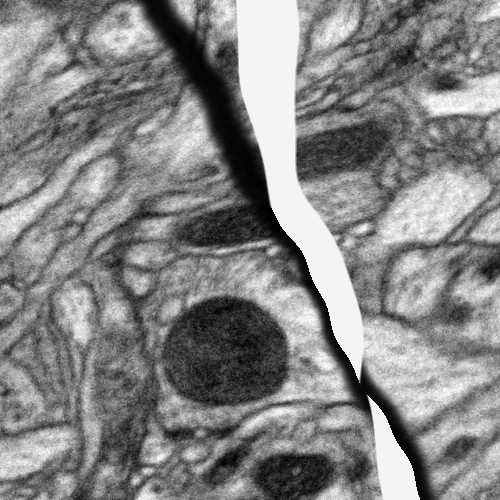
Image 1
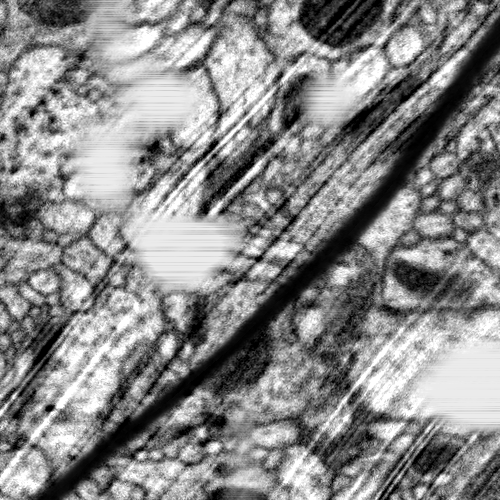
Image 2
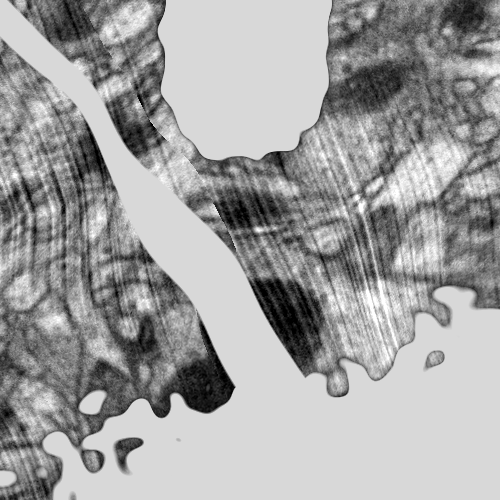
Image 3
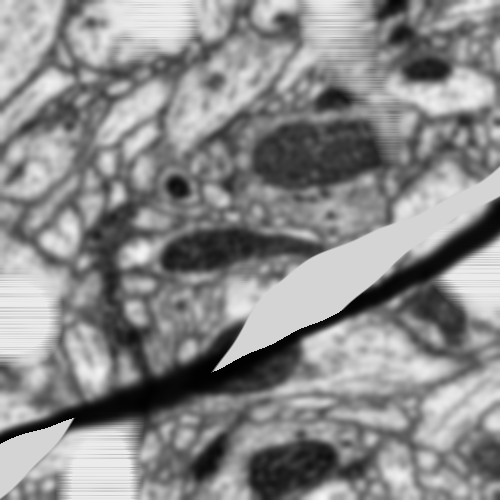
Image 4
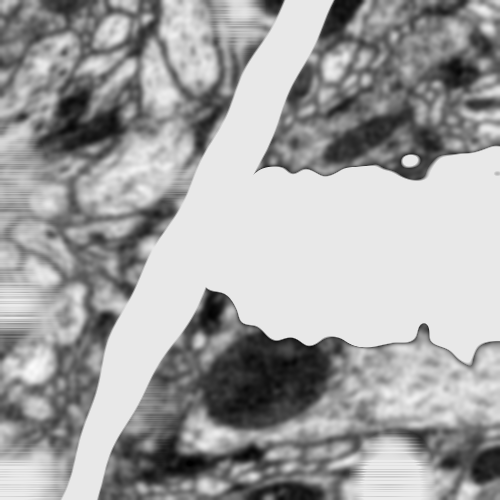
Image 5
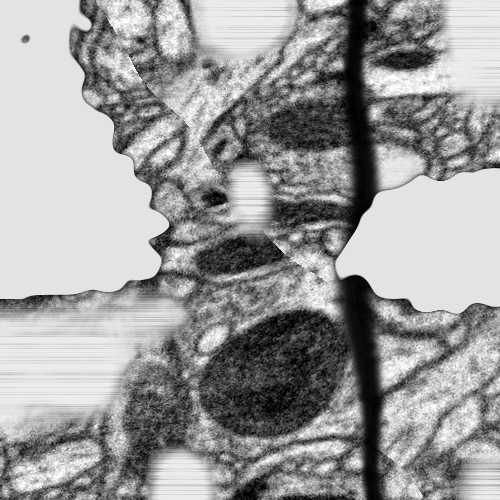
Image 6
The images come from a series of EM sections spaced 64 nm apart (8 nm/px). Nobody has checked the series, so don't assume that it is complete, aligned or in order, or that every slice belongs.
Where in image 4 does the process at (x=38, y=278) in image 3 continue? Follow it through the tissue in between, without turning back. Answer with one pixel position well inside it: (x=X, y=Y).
(x=65, y=235)

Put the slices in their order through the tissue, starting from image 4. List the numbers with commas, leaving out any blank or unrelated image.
4, 6, 1, 3, 5, 2

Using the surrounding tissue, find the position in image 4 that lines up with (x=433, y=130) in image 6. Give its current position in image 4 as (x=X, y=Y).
(x=483, y=161)

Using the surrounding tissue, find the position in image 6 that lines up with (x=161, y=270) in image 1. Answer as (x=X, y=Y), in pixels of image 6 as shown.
(x=198, y=303)

